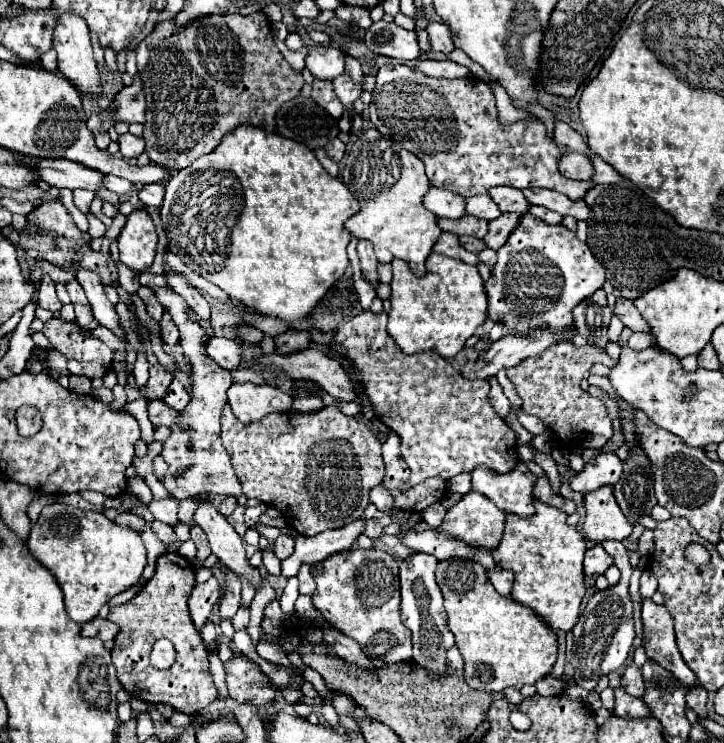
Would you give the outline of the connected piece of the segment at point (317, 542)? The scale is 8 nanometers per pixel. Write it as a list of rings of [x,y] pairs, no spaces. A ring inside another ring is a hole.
[[[350,523],[348,527],[336,531],[322,531],[314,537],[298,535],[294,553],[282,561],[282,575],[294,577],[302,563],[314,565],[332,557],[334,553],[350,549],[362,531],[364,531],[364,523]]]

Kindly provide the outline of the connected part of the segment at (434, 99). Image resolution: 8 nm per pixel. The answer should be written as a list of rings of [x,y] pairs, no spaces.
[[[388,63],[382,65],[376,73],[376,103],[370,103],[368,111],[370,121],[382,135],[402,141],[408,151],[424,159],[430,185],[454,191],[462,197],[488,193],[488,189],[496,185],[510,185],[516,189],[544,187],[560,191],[570,199],[582,199],[590,189],[588,183],[576,183],[572,179],[566,179],[558,171],[558,161],[562,153],[553,140],[546,137],[546,127],[542,125],[540,119],[524,119],[506,127],[500,125],[494,93],[484,81],[476,77],[434,79],[418,71],[412,71],[408,65]]]

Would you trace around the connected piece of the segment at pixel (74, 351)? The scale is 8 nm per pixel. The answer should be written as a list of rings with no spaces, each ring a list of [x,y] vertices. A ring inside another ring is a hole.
[[[52,317],[44,323],[42,333],[48,337],[52,347],[68,355],[68,369],[72,375],[86,375],[94,379],[104,377],[104,373],[112,367],[112,349],[98,337],[82,333],[74,321]]]

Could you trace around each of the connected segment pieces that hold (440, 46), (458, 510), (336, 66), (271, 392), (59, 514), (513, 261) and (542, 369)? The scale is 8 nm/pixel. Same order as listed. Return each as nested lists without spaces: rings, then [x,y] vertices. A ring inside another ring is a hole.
[[[428,21],[426,25],[426,33],[430,37],[430,45],[432,51],[442,51],[442,53],[450,53],[452,47],[452,35],[448,31],[448,27],[444,27],[444,23],[438,21]]]
[[[470,491],[448,509],[440,529],[470,547],[492,551],[502,537],[504,513],[484,495]]]
[[[316,45],[310,49],[310,55],[306,57],[306,67],[312,71],[314,77],[320,79],[334,79],[344,73],[346,65],[346,53],[332,45]]]
[[[254,383],[230,385],[228,403],[242,423],[260,421],[270,413],[286,413],[292,409],[292,397],[282,389]]]
[[[52,503],[42,509],[26,543],[28,543],[30,555],[36,557],[36,561],[54,575],[56,583],[60,585],[60,589],[64,593],[66,613],[78,625],[96,617],[100,607],[104,603],[108,603],[114,595],[118,595],[124,589],[128,589],[130,585],[138,583],[142,577],[142,571],[146,567],[146,547],[144,547],[144,541],[138,531],[110,521],[108,517],[104,517],[104,513],[82,511],[72,505],[64,505],[64,503]]]
[[[522,215],[520,225],[512,231],[506,245],[498,251],[498,263],[492,269],[492,277],[486,283],[488,315],[492,321],[504,321],[508,333],[524,333],[532,327],[548,327],[552,331],[572,325],[572,307],[598,291],[604,285],[604,267],[594,259],[586,243],[564,225],[546,225],[544,221]]]
[[[564,341],[508,369],[508,377],[514,383],[518,397],[522,399],[522,409],[528,415],[542,419],[550,427],[552,437],[562,447],[572,449],[572,439],[578,439],[580,433],[602,435],[606,439],[612,437],[612,421],[604,403],[580,387],[580,381],[586,377],[588,369],[598,361],[602,361],[602,357],[592,355],[590,345],[574,347],[570,341]]]

